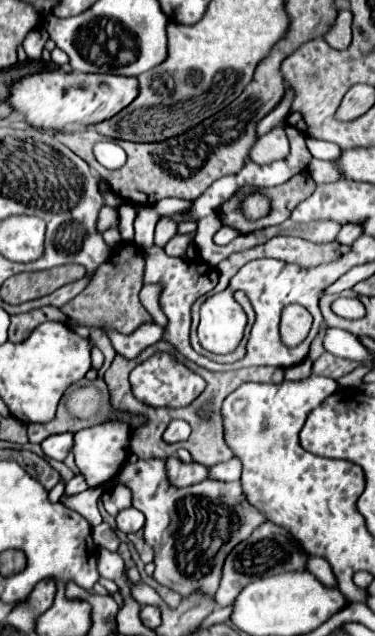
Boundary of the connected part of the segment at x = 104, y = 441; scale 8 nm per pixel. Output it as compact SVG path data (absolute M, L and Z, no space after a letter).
M107 422L74 434L75 464L91 488L103 486L115 478L129 456L129 426L127 423Z

